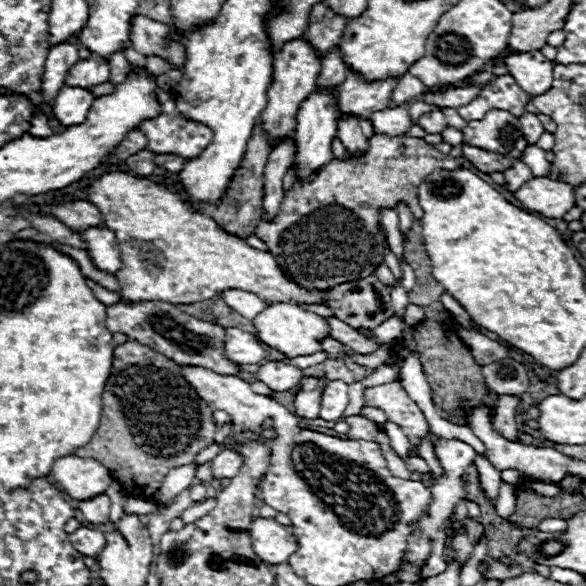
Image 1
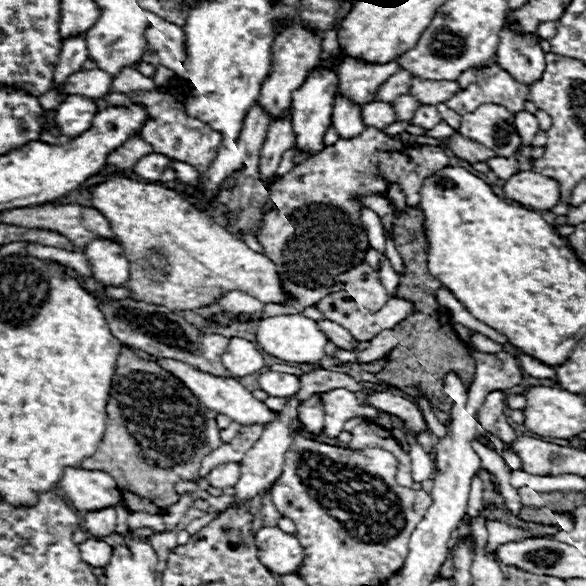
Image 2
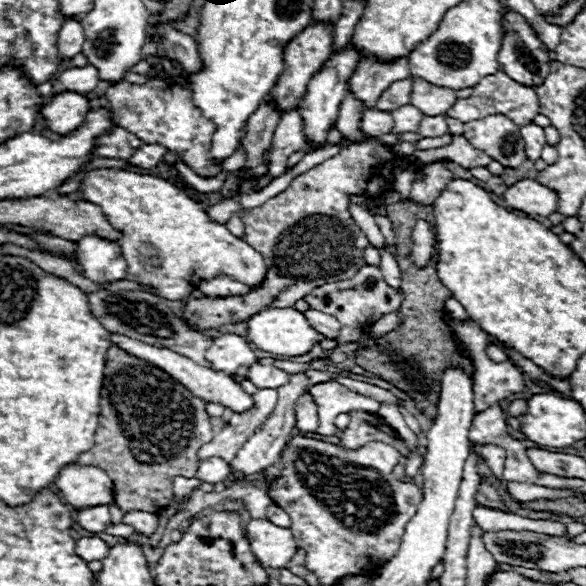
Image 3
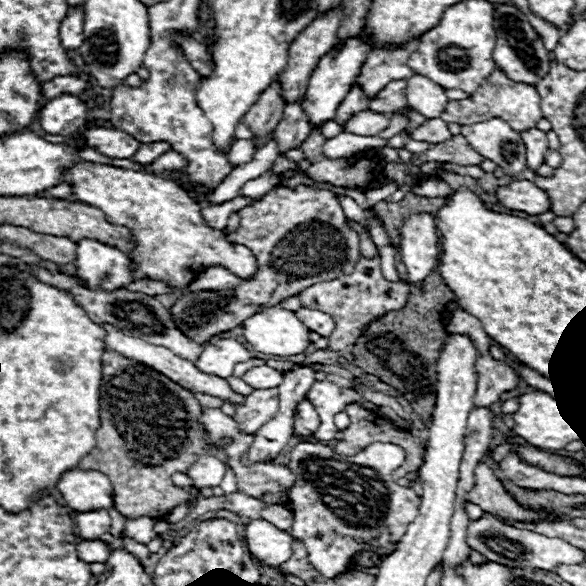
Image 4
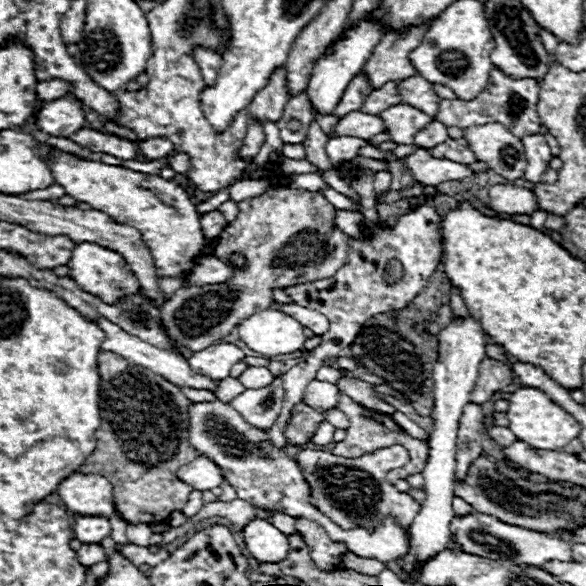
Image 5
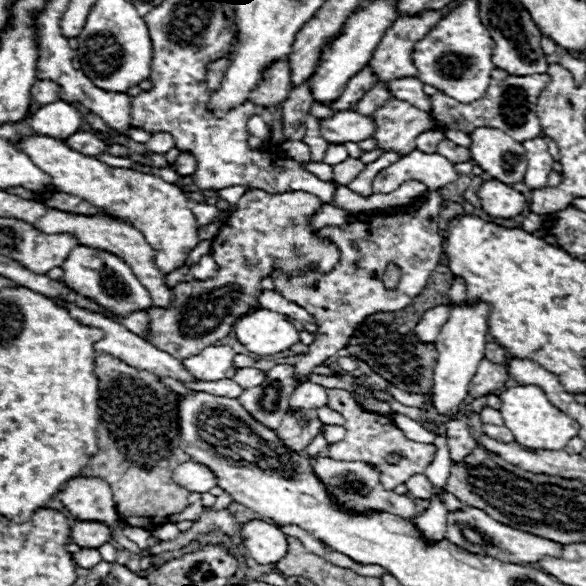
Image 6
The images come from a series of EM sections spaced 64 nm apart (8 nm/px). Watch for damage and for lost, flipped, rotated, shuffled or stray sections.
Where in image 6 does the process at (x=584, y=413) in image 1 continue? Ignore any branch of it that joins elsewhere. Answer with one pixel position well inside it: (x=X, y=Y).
(x=535, y=422)

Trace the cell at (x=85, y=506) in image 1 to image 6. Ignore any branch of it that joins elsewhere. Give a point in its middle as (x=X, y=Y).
(x=86, y=535)

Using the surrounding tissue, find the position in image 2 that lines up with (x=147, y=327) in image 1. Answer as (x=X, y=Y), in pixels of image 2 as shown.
(x=153, y=334)

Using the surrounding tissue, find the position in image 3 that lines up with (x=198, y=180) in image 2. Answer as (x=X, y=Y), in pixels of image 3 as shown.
(x=192, y=173)

